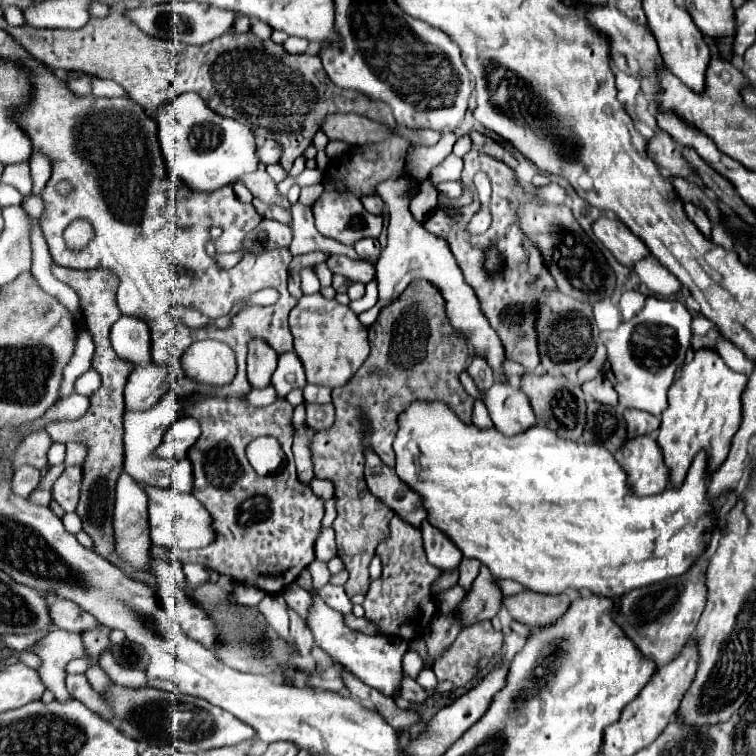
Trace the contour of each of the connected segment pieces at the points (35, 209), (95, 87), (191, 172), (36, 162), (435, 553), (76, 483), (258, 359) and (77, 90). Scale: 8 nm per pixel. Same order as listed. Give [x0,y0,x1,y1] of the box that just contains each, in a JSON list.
[[22,196,44,218],[92,77,126,97],[156,94,258,192],[30,152,52,194],[422,520,462,572],[52,466,82,512],[248,340,276,388],[66,76,90,96]]

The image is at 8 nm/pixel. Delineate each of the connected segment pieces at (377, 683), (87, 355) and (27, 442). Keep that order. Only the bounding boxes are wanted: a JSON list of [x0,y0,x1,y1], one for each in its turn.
[[306,594,408,698],[60,330,94,398],[14,430,52,470]]

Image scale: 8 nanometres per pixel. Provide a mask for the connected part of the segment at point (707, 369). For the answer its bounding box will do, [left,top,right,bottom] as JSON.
[656,350,748,486]

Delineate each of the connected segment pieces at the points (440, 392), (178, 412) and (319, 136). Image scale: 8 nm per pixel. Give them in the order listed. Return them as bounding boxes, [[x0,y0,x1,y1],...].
[[308,280,474,598],[124,392,206,488],[312,131,329,168]]

